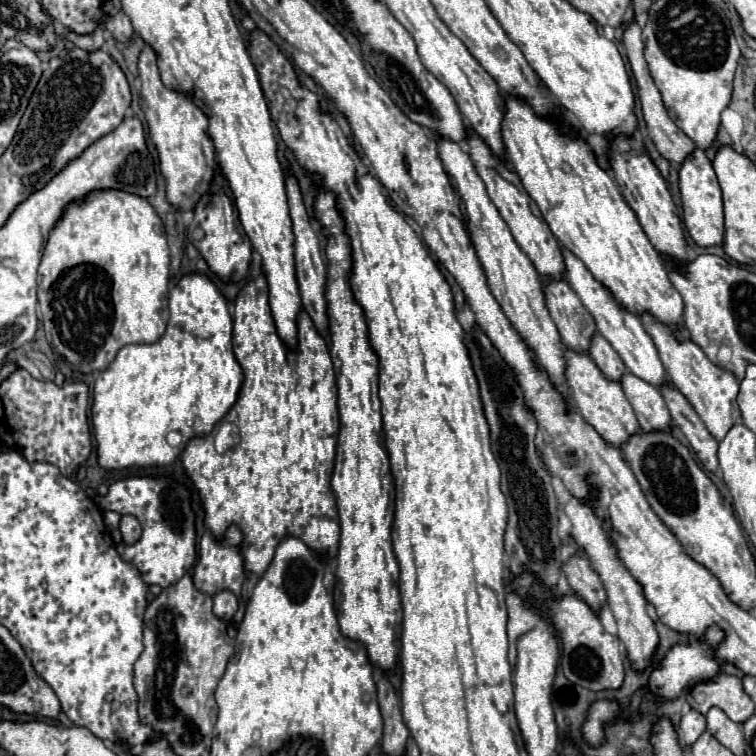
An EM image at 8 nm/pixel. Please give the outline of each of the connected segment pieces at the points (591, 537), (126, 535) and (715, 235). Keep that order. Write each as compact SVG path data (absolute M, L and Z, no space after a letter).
M571 498L571 502L565 506L565 514L571 518L571 524L573 524L571 536L585 550L585 556L593 564L593 570L599 574L601 582L605 584L607 602L613 610L613 616L615 616L617 628L619 628L619 640L625 644L633 668L643 670L645 666L651 664L651 656L659 644L655 622L651 620L651 616L647 614L647 608L645 608L647 600L643 596L643 588L637 584L637 580L633 580L629 570L621 564L621 560L617 558L617 550L613 548L607 532L601 528L601 520L593 514L593 510L583 500Z
M123 516L119 530L125 544L135 544L141 538L141 524L135 516Z
M695 148L679 168L679 190L683 200L683 222L697 246L717 246L723 242L723 200L717 176L705 152Z

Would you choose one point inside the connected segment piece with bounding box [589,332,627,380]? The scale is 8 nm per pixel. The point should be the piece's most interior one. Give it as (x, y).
(602, 352)

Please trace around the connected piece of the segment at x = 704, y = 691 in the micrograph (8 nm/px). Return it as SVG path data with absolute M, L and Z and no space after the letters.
M719 674L707 682L695 684L687 694L687 702L703 714L707 714L711 706L717 706L737 724L755 714L755 704L745 694L741 678L729 674Z

